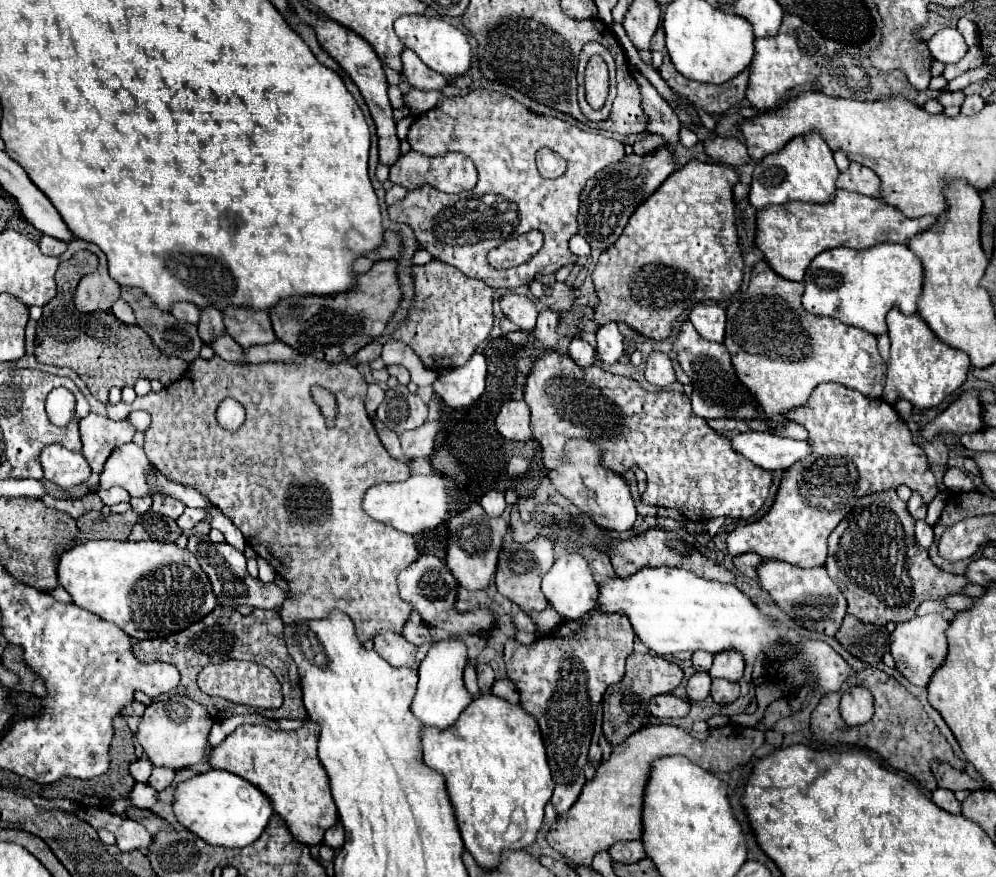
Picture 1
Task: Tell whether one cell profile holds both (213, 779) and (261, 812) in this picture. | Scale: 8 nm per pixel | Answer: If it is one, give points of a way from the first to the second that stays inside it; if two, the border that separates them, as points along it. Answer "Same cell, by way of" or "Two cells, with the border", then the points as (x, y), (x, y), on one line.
Same cell, by way of (224, 784), (248, 813), (260, 820), (264, 813)

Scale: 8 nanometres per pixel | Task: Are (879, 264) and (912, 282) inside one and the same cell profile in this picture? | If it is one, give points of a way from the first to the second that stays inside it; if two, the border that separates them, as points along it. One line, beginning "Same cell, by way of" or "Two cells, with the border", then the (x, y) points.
Same cell, by way of (911, 283)

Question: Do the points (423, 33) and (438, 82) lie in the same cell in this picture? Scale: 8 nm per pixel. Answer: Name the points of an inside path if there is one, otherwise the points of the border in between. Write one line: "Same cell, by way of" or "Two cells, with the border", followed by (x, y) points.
Two cells, with the border (418, 56), (428, 68), (447, 77)

